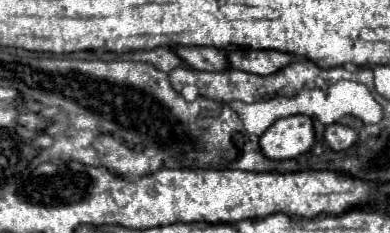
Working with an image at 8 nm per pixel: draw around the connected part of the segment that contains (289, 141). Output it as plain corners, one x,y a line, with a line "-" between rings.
291,115
277,119
261,137
261,151
275,161
295,159
311,149
315,141
311,117

